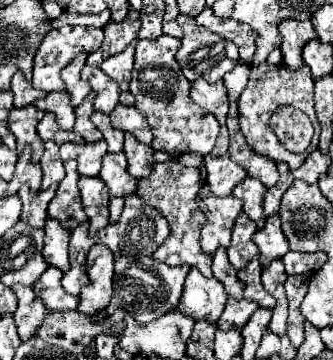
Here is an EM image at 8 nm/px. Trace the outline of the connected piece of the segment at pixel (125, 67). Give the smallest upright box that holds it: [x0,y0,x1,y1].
[100,41,136,105]

